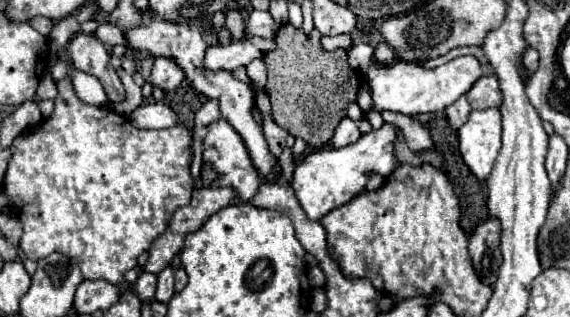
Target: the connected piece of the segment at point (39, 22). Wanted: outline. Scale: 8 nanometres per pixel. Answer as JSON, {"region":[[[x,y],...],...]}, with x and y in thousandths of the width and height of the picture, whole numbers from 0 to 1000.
{"region":[[[61,50],[61,57],[54,57],[54,69],[51,69],[65,101],[72,101],[75,114],[82,114],[86,101],[89,101],[89,88],[93,88],[93,69],[86,63],[86,57],[75,57],[75,50]]]}

